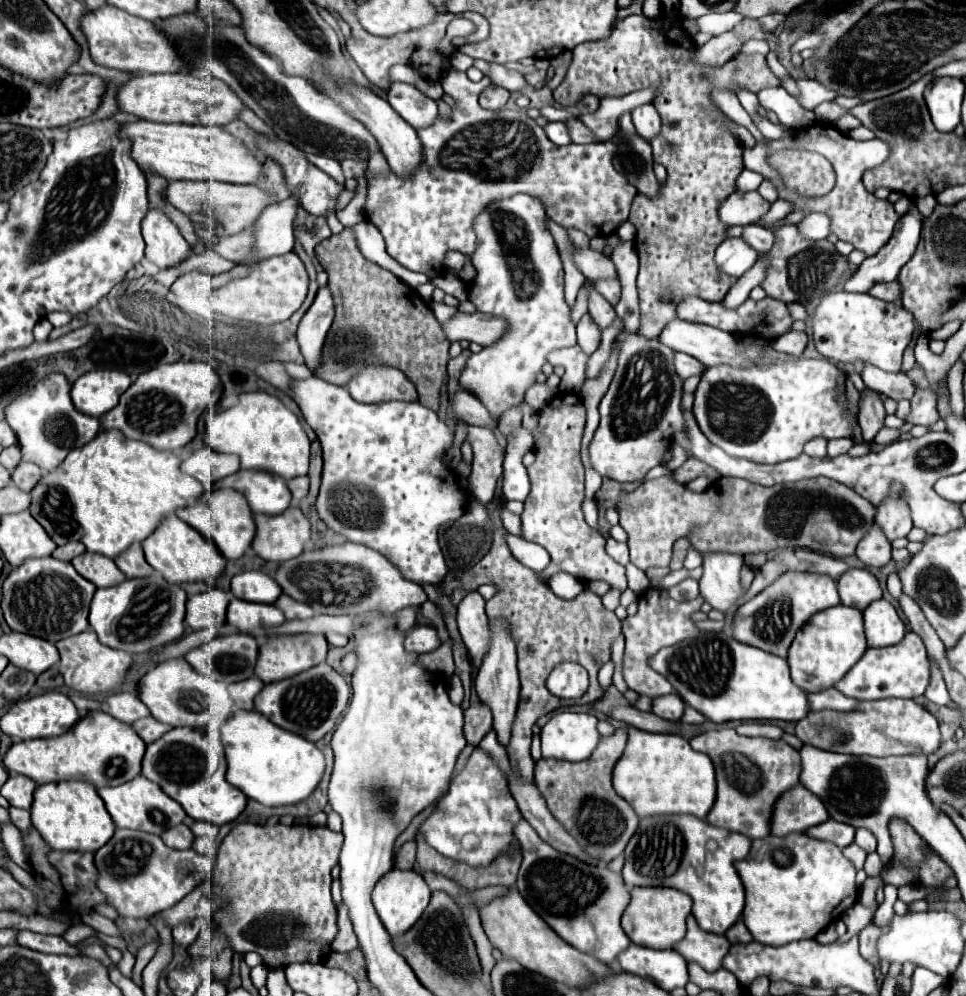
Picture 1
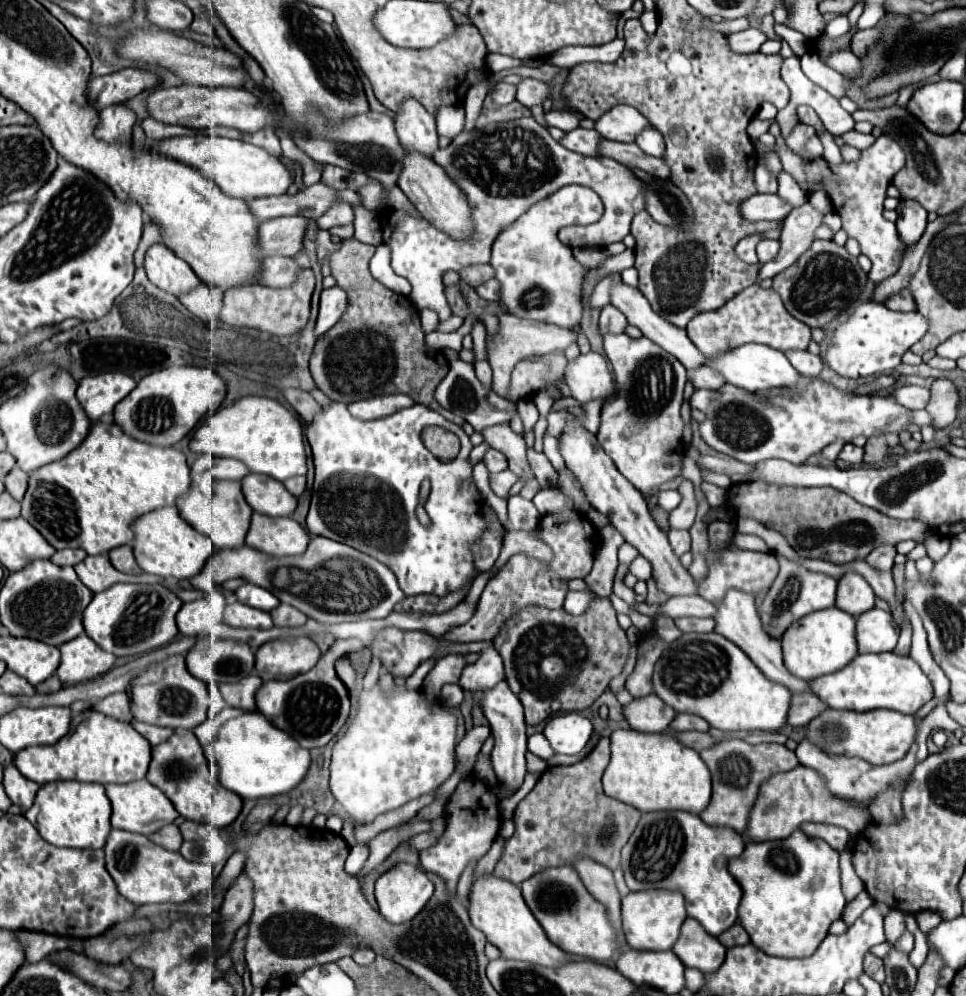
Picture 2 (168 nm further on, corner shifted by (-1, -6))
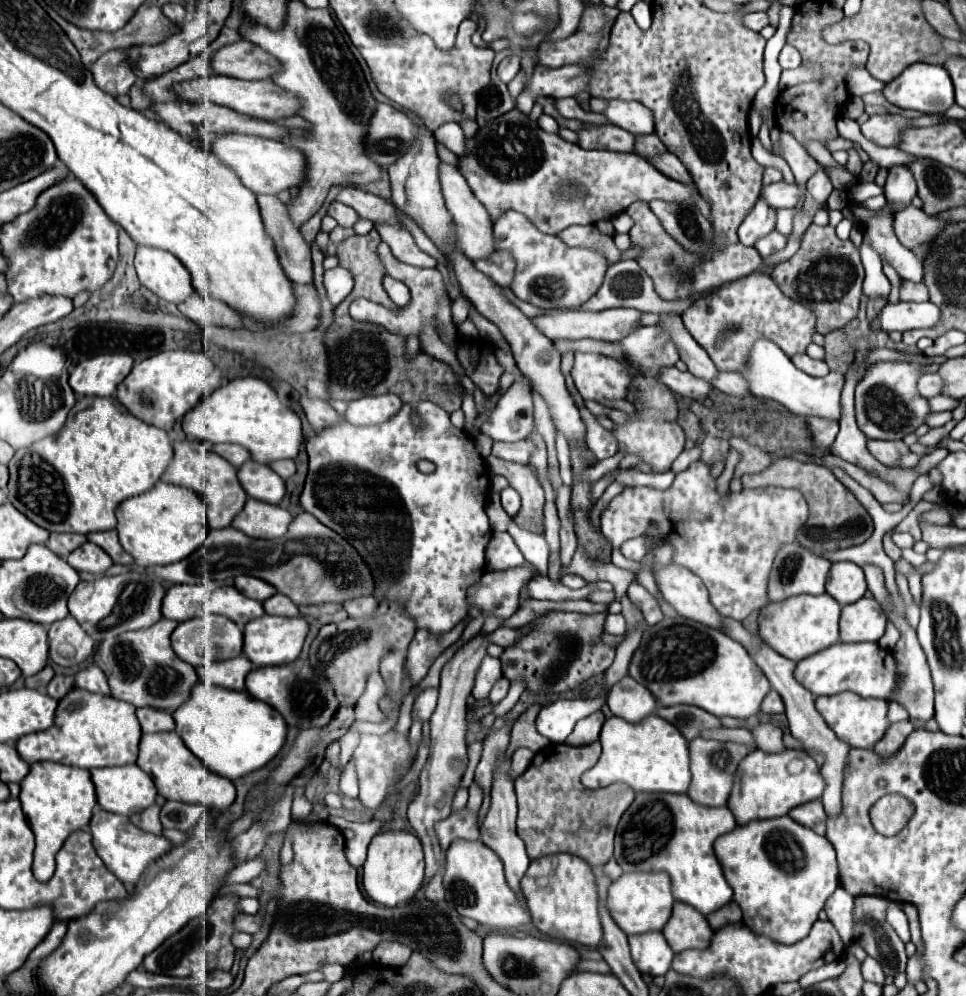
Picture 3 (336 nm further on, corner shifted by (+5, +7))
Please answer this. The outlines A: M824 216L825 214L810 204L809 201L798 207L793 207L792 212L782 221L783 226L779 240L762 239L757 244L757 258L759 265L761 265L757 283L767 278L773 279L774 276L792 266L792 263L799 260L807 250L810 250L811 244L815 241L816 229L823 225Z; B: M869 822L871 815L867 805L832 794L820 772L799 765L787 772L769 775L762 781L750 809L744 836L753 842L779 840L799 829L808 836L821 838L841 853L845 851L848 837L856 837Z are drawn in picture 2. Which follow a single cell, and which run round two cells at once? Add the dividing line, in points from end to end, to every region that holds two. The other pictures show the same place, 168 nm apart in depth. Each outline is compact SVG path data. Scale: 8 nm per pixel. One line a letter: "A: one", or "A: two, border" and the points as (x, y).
A: two, border (779, 240), (777, 254), (761, 265)
B: two, border (799, 829), (804, 822), (814, 821), (841, 826), (851, 835)

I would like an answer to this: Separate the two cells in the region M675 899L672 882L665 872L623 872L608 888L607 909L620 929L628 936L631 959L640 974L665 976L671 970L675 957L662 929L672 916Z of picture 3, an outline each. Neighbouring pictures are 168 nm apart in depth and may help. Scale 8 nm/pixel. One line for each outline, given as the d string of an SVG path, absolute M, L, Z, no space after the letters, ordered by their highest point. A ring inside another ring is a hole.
M623 872L608 888L607 909L627 936L649 931L662 932L672 916L673 905L672 882L665 872Z
M649 931L648 933L636 934L628 936L628 944L631 953L631 959L637 967L640 974L647 974L651 977L658 975L665 976L671 970L672 960L675 957L670 945L666 942L666 938L660 931Z

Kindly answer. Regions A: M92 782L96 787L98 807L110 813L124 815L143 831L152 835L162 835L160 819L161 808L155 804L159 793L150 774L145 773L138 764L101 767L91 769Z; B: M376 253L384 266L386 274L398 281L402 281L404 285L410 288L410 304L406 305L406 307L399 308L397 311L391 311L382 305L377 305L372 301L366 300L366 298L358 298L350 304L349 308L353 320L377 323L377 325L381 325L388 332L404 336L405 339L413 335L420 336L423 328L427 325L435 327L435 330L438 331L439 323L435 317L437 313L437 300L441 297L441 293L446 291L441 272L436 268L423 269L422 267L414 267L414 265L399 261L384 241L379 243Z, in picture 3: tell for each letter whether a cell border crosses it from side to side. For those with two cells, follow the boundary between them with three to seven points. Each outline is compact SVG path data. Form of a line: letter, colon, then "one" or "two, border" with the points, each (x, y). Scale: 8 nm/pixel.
A: two, border (155, 804), (151, 804), (129, 818)
B: one

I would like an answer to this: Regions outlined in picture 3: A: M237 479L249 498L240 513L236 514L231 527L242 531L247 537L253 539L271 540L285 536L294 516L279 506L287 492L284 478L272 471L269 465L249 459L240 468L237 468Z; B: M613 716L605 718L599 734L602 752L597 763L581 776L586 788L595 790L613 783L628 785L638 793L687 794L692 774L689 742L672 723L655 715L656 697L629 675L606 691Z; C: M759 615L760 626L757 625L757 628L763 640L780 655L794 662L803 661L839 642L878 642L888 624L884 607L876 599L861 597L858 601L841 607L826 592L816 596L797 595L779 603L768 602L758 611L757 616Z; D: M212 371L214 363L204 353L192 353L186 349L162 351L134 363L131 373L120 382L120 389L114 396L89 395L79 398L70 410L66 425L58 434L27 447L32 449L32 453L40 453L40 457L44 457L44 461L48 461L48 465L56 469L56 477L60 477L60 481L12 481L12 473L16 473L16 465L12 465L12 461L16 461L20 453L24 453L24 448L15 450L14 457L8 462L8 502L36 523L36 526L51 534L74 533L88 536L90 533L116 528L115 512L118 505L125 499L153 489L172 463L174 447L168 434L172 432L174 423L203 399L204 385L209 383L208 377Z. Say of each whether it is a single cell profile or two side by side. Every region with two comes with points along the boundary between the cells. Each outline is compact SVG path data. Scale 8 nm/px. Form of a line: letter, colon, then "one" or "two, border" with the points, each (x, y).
A: two, border (249, 498), (264, 501), (278, 505)
B: two, border (654, 714), (650, 714), (638, 722), (630, 722), (620, 716), (613, 716)
C: two, border (841, 607), (838, 622), (839, 639), (841, 641)
D: two, border (115, 393), (117, 400), (134, 416), (148, 424), (164, 428), (168, 432)

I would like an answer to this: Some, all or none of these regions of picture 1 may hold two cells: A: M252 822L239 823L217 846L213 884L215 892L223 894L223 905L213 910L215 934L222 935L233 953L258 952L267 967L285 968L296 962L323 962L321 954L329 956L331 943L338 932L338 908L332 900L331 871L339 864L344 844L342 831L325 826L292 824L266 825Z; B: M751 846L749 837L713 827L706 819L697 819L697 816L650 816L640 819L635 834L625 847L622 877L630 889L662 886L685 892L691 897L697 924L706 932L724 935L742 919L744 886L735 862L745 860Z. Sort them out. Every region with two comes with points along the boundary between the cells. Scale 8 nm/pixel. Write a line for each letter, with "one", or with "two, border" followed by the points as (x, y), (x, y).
A: one
B: one

